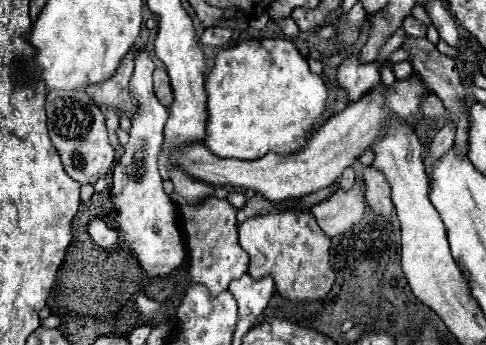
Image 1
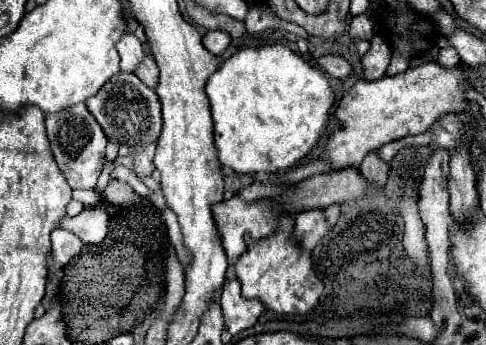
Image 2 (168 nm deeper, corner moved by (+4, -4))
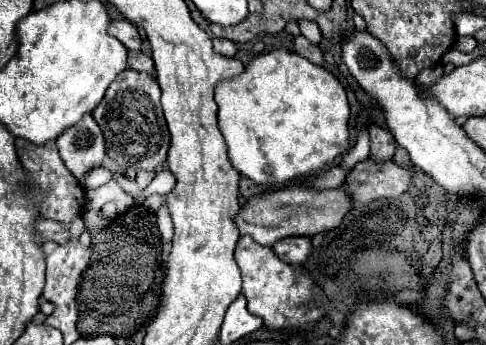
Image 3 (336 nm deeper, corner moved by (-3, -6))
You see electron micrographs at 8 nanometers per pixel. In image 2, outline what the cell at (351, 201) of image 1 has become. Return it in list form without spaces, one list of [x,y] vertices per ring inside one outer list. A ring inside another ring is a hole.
[[[307,210],[307,212],[299,212],[295,216],[293,238],[305,250],[313,250],[317,246],[317,242],[327,234],[327,230],[329,230],[329,226],[327,226],[327,220],[323,218],[321,210]]]

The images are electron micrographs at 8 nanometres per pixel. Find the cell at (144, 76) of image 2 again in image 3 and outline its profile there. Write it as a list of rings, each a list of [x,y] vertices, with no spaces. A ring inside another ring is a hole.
[[[128,52],[128,64],[130,64],[130,68],[134,68],[134,70],[138,70],[138,72],[146,72],[146,74],[154,74],[154,62],[152,62],[152,58],[150,56],[146,56],[146,54],[132,54],[132,52]]]

